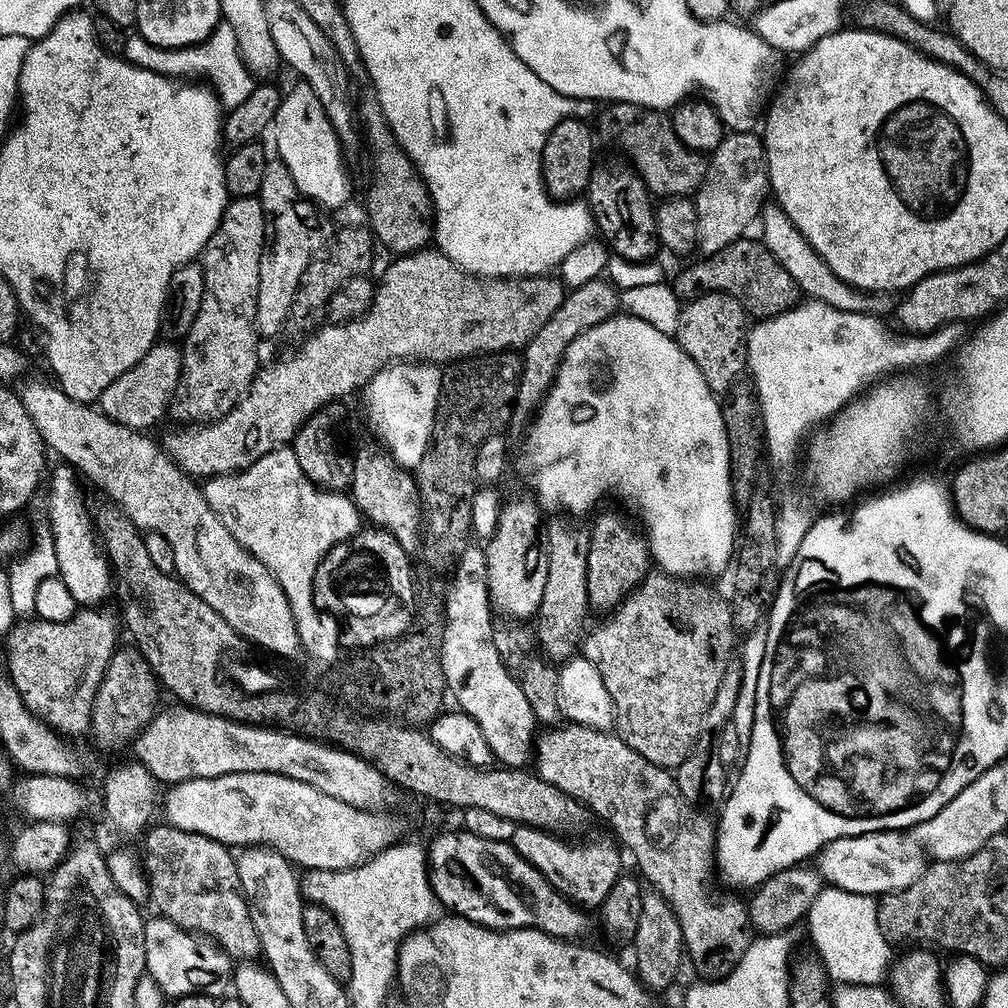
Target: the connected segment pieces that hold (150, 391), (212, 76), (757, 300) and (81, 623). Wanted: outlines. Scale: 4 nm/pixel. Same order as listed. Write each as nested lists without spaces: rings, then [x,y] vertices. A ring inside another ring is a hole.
[[[157,342],[142,354],[137,364],[130,366],[110,386],[102,390],[98,407],[105,416],[127,428],[151,429],[151,424],[159,422],[170,408],[172,392],[180,377],[180,348],[177,345]]]
[[[221,21],[214,31],[200,44],[194,44],[184,48],[162,48],[146,42],[139,34],[129,35],[125,39],[123,55],[129,63],[139,68],[149,69],[152,72],[161,73],[163,76],[171,76],[182,80],[204,78],[206,76],[219,97],[221,107],[226,110],[233,109],[239,103],[244,102],[253,92],[256,80],[245,66],[237,46],[237,36],[233,27]]]
[[[740,237],[722,250],[703,255],[700,260],[684,267],[670,284],[677,297],[687,302],[704,292],[724,292],[738,298],[747,313],[762,318],[775,316],[797,303],[798,287],[792,276],[763,241],[749,238]]]
[[[84,606],[77,610],[68,621],[46,621],[39,618],[24,618],[15,623],[6,635],[6,641],[8,641],[8,669],[6,669],[6,675],[8,679],[11,680],[13,686],[20,691],[20,695],[24,697],[25,701],[33,702],[32,700],[41,700],[44,704],[68,704],[71,700],[76,700],[76,708],[44,708],[41,712],[38,712],[39,719],[47,724],[49,729],[55,730],[65,737],[76,736],[79,732],[84,730],[86,732],[89,729],[91,725],[91,708],[94,706],[95,695],[98,694],[99,684],[102,683],[103,676],[107,672],[107,666],[118,649],[118,642],[116,642],[116,620],[118,624],[117,613],[115,616],[114,613],[103,612],[103,610],[104,608],[100,606]]]

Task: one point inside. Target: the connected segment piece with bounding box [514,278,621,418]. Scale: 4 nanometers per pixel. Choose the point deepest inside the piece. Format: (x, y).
(584, 307)

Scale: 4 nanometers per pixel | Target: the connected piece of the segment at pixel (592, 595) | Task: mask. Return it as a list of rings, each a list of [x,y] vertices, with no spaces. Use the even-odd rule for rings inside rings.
[[[604,512],[590,524],[591,536],[586,561],[586,590],[589,605],[594,609],[617,608],[648,576],[653,567],[652,550],[641,529],[631,524],[620,512]]]

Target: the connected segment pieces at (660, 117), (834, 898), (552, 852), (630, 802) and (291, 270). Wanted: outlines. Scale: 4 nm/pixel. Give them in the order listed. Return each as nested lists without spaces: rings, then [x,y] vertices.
[[[619,102],[601,108],[604,108],[600,112],[601,130],[614,143],[620,144],[621,150],[628,155],[627,163],[643,178],[649,193],[660,198],[683,197],[695,193],[708,169],[705,157],[690,151],[676,137],[671,119],[661,109]]]
[[[821,887],[806,917],[814,952],[823,960],[829,977],[840,984],[880,984],[889,975],[893,959],[890,944],[878,930],[877,901],[841,888]]]
[[[518,826],[512,831],[510,843],[518,850],[518,854],[529,860],[547,880],[559,886],[573,904],[588,910],[599,909],[614,882],[623,873],[621,849],[610,838],[588,840],[585,844],[571,844],[568,840],[571,839],[546,832],[543,828]]]
[[[571,722],[563,726],[552,726],[537,735],[534,756],[535,752],[536,775],[570,793],[593,813],[598,812],[602,819],[608,820],[609,826],[616,831],[615,839],[625,849],[628,847],[632,851],[632,856],[640,867],[639,875],[645,881],[648,879],[652,883],[649,885],[671,904],[682,926],[687,959],[701,972],[699,975],[709,980],[727,976],[752,944],[754,929],[752,919],[748,917],[747,903],[743,899],[740,901],[736,896],[719,896],[718,893],[712,892],[718,831],[713,817],[711,820],[704,813],[707,811],[691,804],[680,793],[676,777],[669,769],[660,768],[654,762],[642,758],[642,754],[626,746],[623,738],[611,731]]]
[[[279,158],[266,162],[262,186],[258,193],[260,205],[270,225],[270,239],[258,270],[258,298],[256,299],[256,330],[261,337],[276,336],[285,331],[288,312],[298,282],[313,256],[324,247],[330,236],[330,227],[324,221],[325,213],[310,200],[305,200],[294,186],[294,178]]]

